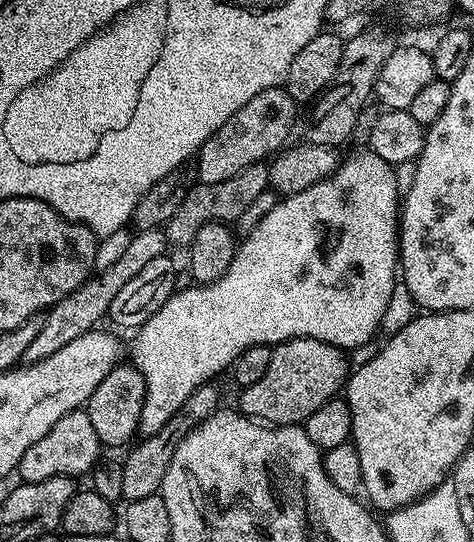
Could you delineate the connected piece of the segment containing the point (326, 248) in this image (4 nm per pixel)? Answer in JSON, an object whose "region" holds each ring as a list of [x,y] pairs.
{"region":[[[362,149],[358,155],[353,155],[350,159],[348,156],[330,179],[311,185],[311,189],[303,189],[303,193],[284,196],[248,234],[245,240],[240,240],[235,257],[223,277],[219,277],[214,283],[192,285],[193,287],[187,288],[186,291],[174,291],[173,296],[136,332],[137,340],[133,343],[131,362],[134,367],[140,369],[145,378],[145,404],[139,428],[142,436],[159,433],[159,429],[163,429],[163,425],[167,425],[171,417],[180,413],[187,397],[191,397],[197,387],[206,386],[220,371],[228,372],[233,362],[248,347],[268,347],[285,343],[288,339],[314,339],[329,343],[333,347],[350,349],[349,347],[361,347],[372,341],[373,334],[380,329],[381,322],[389,311],[393,286],[398,286],[399,283],[399,192],[394,164],[383,161],[383,157],[379,157],[374,151]]]}

